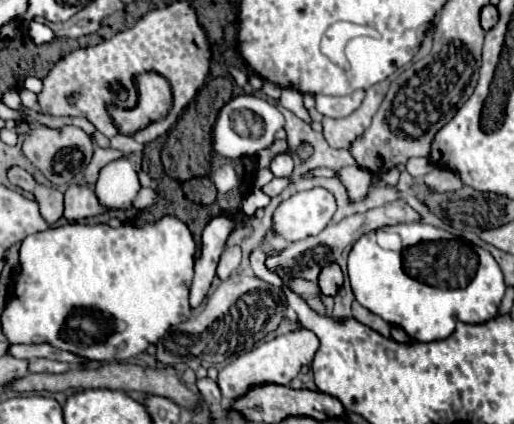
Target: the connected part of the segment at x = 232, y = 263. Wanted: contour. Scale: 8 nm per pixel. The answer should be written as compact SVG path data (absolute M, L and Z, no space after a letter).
M226 246L218 264L218 278L226 280L240 264L240 246Z

